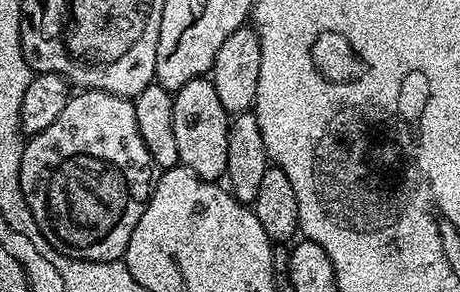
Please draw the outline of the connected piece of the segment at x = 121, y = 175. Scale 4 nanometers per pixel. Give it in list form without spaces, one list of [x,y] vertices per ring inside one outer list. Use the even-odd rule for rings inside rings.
[[[100,90],[72,93],[68,97],[65,108],[61,108],[61,116],[57,116],[57,120],[53,120],[53,124],[49,124],[45,132],[37,132],[26,139],[19,169],[21,192],[25,196],[25,204],[29,212],[33,212],[33,220],[37,220],[37,228],[41,236],[45,236],[45,240],[49,240],[49,244],[57,252],[86,262],[117,262],[126,255],[129,236],[133,236],[133,228],[137,228],[137,220],[141,220],[141,212],[145,212],[147,201],[151,199],[156,177],[157,167],[153,156],[149,156],[149,148],[145,148],[145,140],[141,140],[141,132],[137,132],[137,112],[134,101]]]

